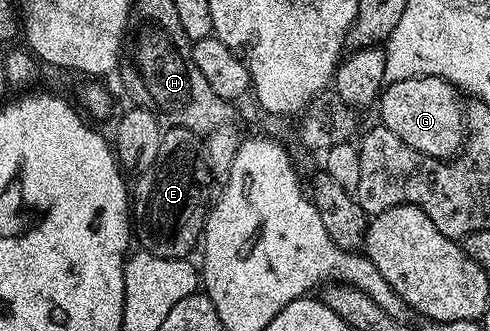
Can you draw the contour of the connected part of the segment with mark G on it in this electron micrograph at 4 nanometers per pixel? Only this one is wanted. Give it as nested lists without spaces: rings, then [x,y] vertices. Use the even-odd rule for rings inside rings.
[[[415,76],[388,84],[378,97],[379,123],[398,134],[406,146],[435,160],[449,159],[464,147],[466,135],[464,108],[456,95],[458,92],[453,85],[433,76]]]

